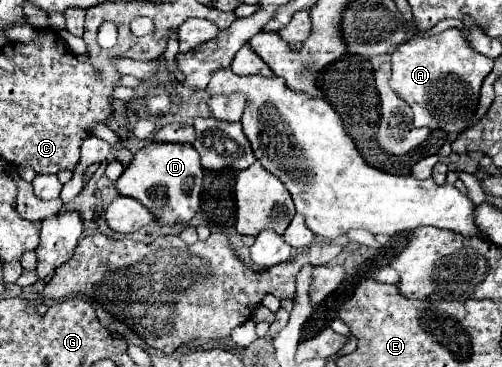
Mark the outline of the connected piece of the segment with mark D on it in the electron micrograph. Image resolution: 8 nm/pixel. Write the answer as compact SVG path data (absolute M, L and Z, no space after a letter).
M150 143L140 149L126 171L118 177L116 189L124 197L138 199L158 221L160 227L188 223L200 209L204 171L198 151L192 145Z

